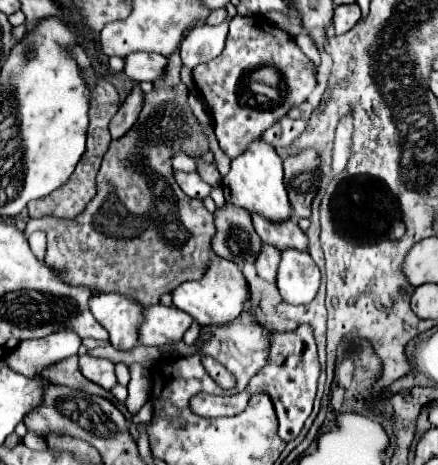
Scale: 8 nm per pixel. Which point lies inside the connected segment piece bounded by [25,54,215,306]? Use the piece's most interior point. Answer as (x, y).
(140, 225)

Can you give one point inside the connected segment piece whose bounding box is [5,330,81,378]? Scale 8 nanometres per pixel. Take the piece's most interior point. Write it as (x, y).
(32, 357)

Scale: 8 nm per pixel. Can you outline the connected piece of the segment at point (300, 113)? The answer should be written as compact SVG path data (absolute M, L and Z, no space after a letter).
M305 101L300 106L291 109L289 111L289 116L307 120L310 118L313 110L314 107L308 101Z

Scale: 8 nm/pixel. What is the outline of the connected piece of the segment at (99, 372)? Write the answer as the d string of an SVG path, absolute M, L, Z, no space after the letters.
M89 354L79 356L79 366L85 378L89 378L91 382L99 384L105 390L111 390L117 384L115 378L115 364L111 360L105 358L93 358Z

